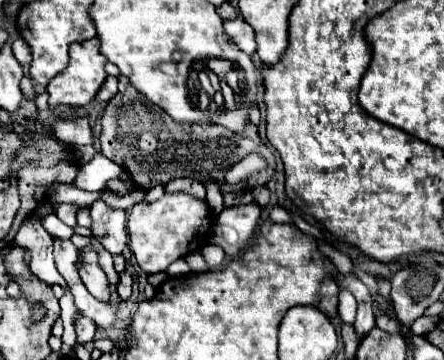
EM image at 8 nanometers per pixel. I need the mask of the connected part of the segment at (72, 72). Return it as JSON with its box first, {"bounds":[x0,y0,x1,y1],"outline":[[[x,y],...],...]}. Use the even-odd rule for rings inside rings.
{"bounds":[48,37,106,107],"outline":[[[96,37],[82,43],[72,43],[68,67],[48,83],[48,93],[50,93],[48,103],[52,107],[54,105],[88,105],[88,101],[96,97],[100,85],[106,79],[104,65],[106,65],[106,57],[100,53],[100,41]]]}

